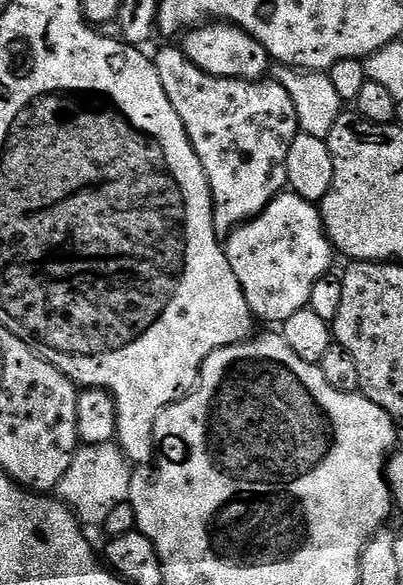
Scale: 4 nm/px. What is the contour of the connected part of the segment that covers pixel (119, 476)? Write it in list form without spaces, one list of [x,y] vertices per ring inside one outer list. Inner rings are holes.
[[[118,443],[83,444],[75,449],[75,457],[69,462],[69,470],[65,470],[65,478],[61,478],[57,496],[79,519],[80,525],[102,526],[115,507],[130,501],[132,475],[133,465]]]

